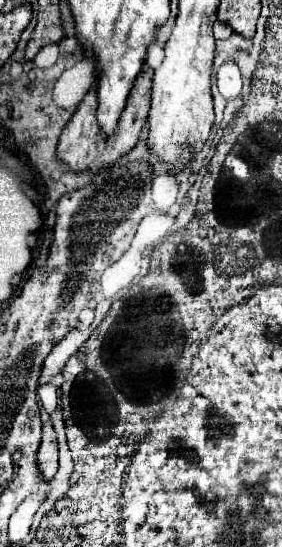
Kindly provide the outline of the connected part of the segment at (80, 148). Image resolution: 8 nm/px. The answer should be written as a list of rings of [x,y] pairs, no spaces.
[[[145,63],[141,73],[137,75],[133,89],[129,93],[127,105],[119,117],[119,123],[115,127],[113,135],[105,135],[97,123],[97,85],[93,83],[91,89],[87,91],[87,95],[83,97],[83,101],[79,103],[79,107],[75,109],[73,117],[69,119],[69,123],[65,125],[61,139],[59,139],[59,147],[57,147],[57,155],[75,171],[81,171],[85,167],[97,171],[97,167],[101,165],[109,165],[115,159],[119,159],[121,155],[125,155],[127,151],[133,149],[133,145],[139,141],[139,133],[149,117],[149,99],[151,99],[151,79],[153,79],[153,69]]]

